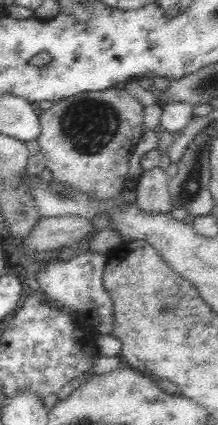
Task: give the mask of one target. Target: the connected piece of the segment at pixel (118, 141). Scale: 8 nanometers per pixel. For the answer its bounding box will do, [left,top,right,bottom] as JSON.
[36,88,144,200]

